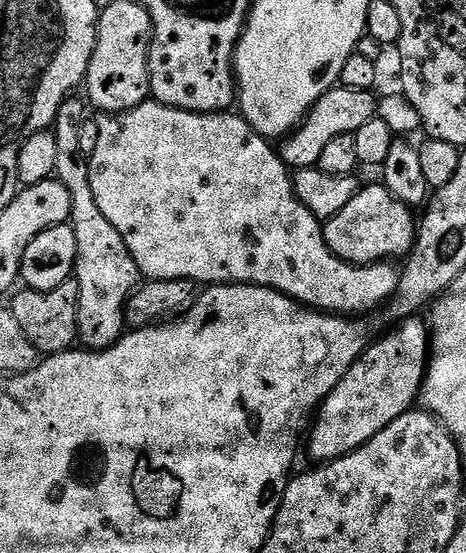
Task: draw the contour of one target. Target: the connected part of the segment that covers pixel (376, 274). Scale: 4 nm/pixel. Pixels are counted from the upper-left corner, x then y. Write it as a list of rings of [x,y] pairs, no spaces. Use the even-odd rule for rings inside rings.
[[[151,98],[127,112],[117,114],[102,114],[97,117],[100,126],[100,138],[96,141],[96,150],[89,156],[90,177],[92,178],[92,195],[100,205],[100,210],[112,226],[124,238],[124,246],[132,254],[139,273],[146,280],[193,280],[203,285],[212,284],[255,284],[283,292],[291,296],[299,304],[305,304],[320,312],[341,314],[347,318],[357,317],[359,314],[370,314],[373,308],[387,303],[398,291],[399,269],[393,263],[381,264],[350,264],[340,259],[326,244],[326,234],[323,225],[296,198],[291,169],[286,167],[281,155],[276,151],[267,137],[261,136],[254,127],[237,111],[225,112],[189,112],[183,108],[173,108],[167,104],[159,104]]]

